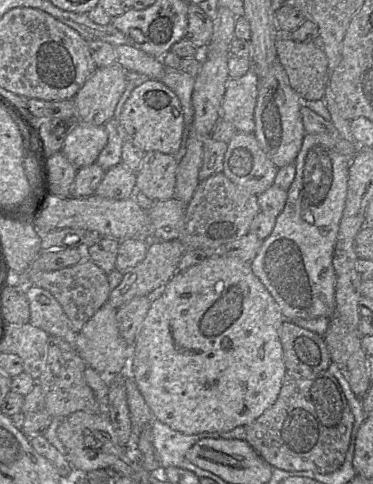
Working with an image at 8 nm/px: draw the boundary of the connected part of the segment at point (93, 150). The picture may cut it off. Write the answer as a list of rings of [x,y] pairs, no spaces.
[[[75,122],[65,138],[61,152],[79,169],[96,162],[107,140],[104,125]]]

